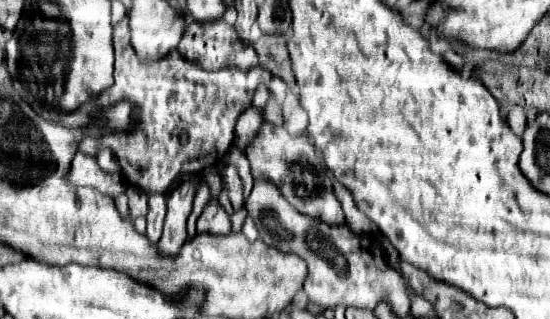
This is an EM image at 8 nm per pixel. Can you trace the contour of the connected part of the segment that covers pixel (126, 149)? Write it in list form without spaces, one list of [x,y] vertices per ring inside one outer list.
[[[127,16],[113,28],[113,50],[113,86],[97,100],[89,100],[85,108],[69,116],[69,120],[63,120],[63,124],[91,126],[93,108],[131,100],[140,111],[141,128],[133,132],[107,132],[99,138],[99,146],[113,150],[119,158],[123,176],[149,196],[163,194],[181,172],[199,172],[217,164],[235,138],[237,116],[251,106],[263,70],[253,68],[249,74],[237,70],[207,72],[182,57],[163,57],[154,60],[153,64],[141,64],[129,48]]]

